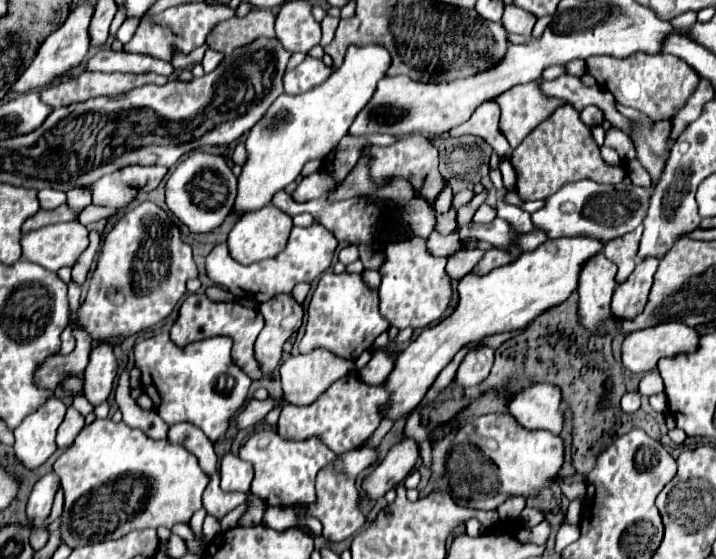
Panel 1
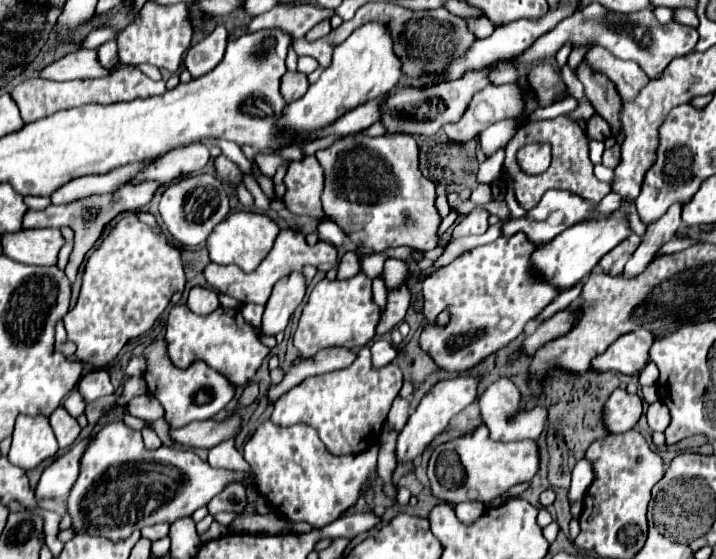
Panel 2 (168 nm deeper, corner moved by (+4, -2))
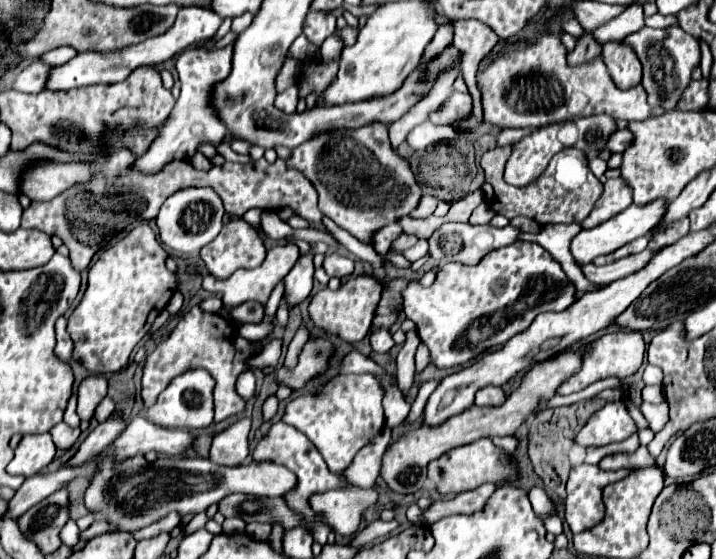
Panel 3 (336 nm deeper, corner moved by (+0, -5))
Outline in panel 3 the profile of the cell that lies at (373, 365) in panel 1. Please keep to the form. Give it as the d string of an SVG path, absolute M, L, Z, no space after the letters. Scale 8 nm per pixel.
M376 328L374 332L370 332L370 344L372 344L374 352L384 354L394 346L394 340L392 340L392 334L386 328Z

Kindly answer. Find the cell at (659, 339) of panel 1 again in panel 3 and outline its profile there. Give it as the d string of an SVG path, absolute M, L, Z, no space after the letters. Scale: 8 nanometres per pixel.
M620 330L620 332L614 332L614 334L604 334L604 336L596 338L592 344L586 346L586 352L582 354L580 370L574 376L570 376L568 380L564 380L560 384L560 388L556 390L556 394L566 396L566 394L572 394L572 392L580 392L586 386L590 386L592 382L602 380L606 376L628 378L640 368L642 358L644 358L644 340L642 340L640 332L624 332L624 330Z

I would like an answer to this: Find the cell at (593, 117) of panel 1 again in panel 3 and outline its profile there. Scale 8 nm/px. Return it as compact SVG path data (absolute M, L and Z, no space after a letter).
M616 130L612 136L610 136L610 142L608 142L608 150L610 152L624 152L634 140L634 134L630 134L630 130Z

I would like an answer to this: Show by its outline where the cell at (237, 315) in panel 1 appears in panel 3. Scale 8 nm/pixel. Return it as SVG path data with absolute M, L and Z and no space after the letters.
M194 306L188 314L182 316L172 334L156 344L156 348L146 356L144 374L142 374L142 400L146 406L154 402L154 398L184 370L188 368L204 368L216 380L214 386L214 424L226 420L244 410L244 400L236 394L234 382L240 372L248 370L246 360L254 354L254 344L240 338L236 326L232 326L220 314L202 312Z

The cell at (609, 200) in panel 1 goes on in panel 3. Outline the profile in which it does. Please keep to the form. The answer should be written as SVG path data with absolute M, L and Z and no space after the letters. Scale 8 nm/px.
M446 222L440 228L436 228L428 236L428 254L432 260L438 264L448 264L448 262L460 262L466 266L476 266L488 252L508 246L516 242L516 236L520 230L506 226L506 228L494 228L490 224L470 224L470 222Z

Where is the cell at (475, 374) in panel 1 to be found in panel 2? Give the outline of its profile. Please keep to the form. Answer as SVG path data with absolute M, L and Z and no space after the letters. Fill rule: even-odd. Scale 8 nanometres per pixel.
M524 233L502 235L490 245L462 253L450 265L440 267L424 281L424 313L428 325L420 337L420 347L446 371L464 373L482 363L488 355L516 339L524 325L534 319L554 297L554 285L530 271L534 243ZM450 309L452 319L446 327L434 325L440 311Z

